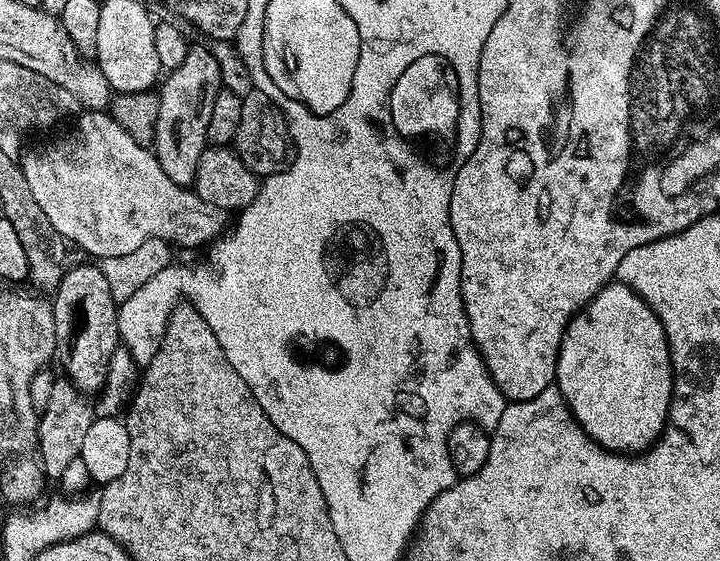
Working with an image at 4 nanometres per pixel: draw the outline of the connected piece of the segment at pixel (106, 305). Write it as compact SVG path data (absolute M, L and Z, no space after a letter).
M95 263L92 264L80 264L77 268L69 267L50 300L56 323L56 346L59 355L61 357L64 355L64 368L68 371L67 379L76 387L76 391L85 394L99 393L107 384L110 358L114 350L121 347L116 317L118 303L111 296L110 285L106 282L102 268Z

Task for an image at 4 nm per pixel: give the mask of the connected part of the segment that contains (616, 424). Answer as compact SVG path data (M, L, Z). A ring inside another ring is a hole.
M613 282L565 328L554 384L588 437L610 452L639 454L656 443L668 424L672 374L666 330L658 314L629 284Z

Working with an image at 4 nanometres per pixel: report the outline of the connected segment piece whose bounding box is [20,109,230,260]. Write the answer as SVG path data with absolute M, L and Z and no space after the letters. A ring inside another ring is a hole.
M101 109L86 110L83 111L73 123L75 123L74 126L64 136L58 136L32 149L29 147L23 153L20 160L27 186L30 188L32 195L34 195L34 200L38 202L38 206L42 207L42 212L46 214L51 225L58 230L60 236L63 236L65 241L68 241L69 243L74 242L84 251L96 256L94 257L95 259L101 260L106 257L116 257L128 254L137 249L137 247L145 242L146 239L152 237L162 238L177 247L180 245L186 248L194 248L204 243L204 245L211 243L225 231L230 220L229 211L220 206L215 206L212 202L202 200L199 194L195 192L195 189L174 182L174 180L162 170L162 166L158 162L155 153L151 149L144 148L140 143L135 142L134 138L131 138L130 134L127 134L126 130L124 130L121 124L112 117L111 113Z

